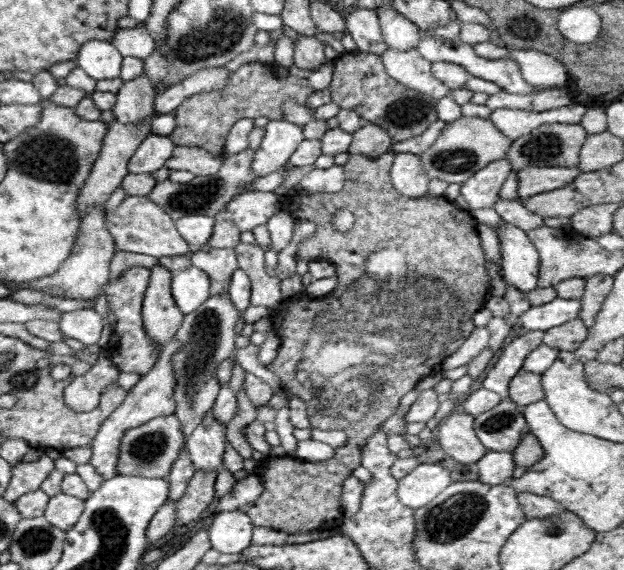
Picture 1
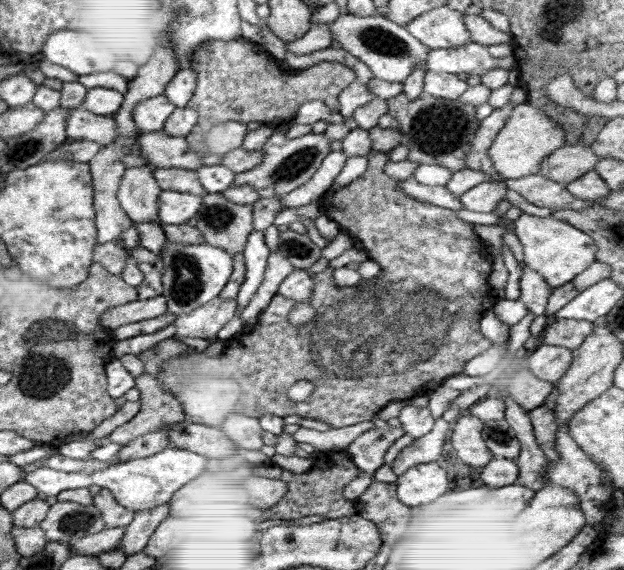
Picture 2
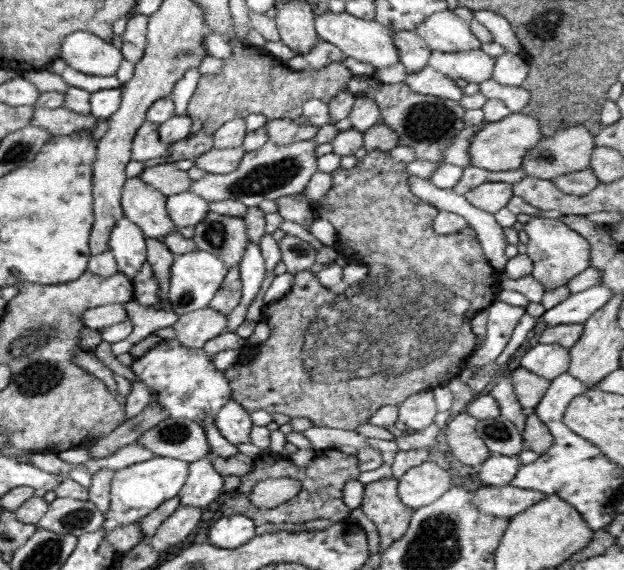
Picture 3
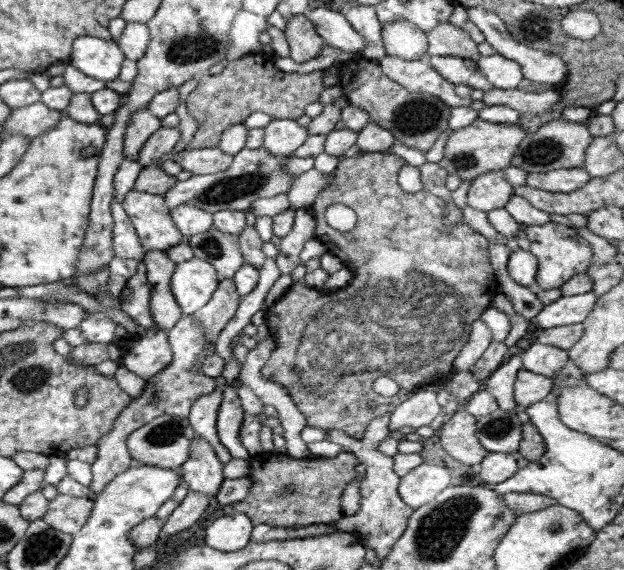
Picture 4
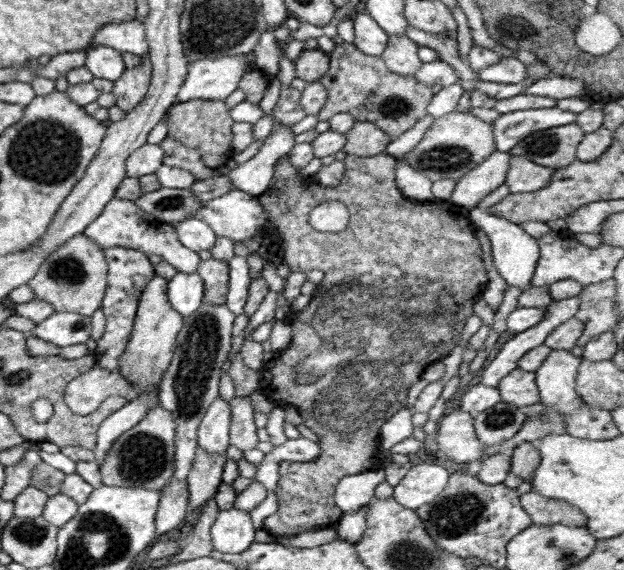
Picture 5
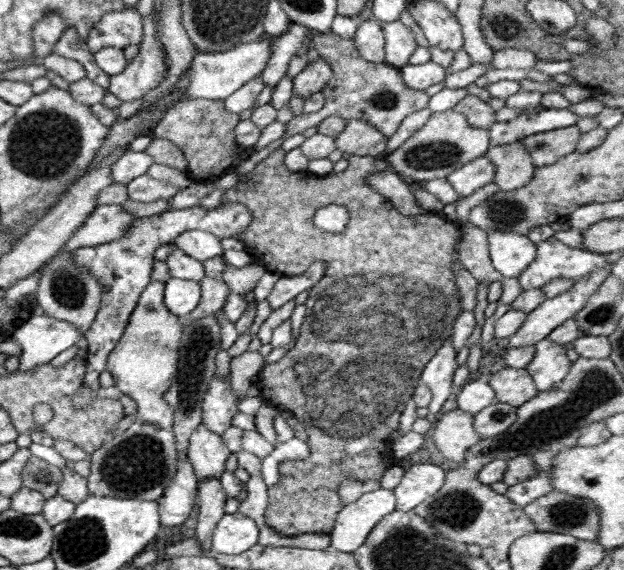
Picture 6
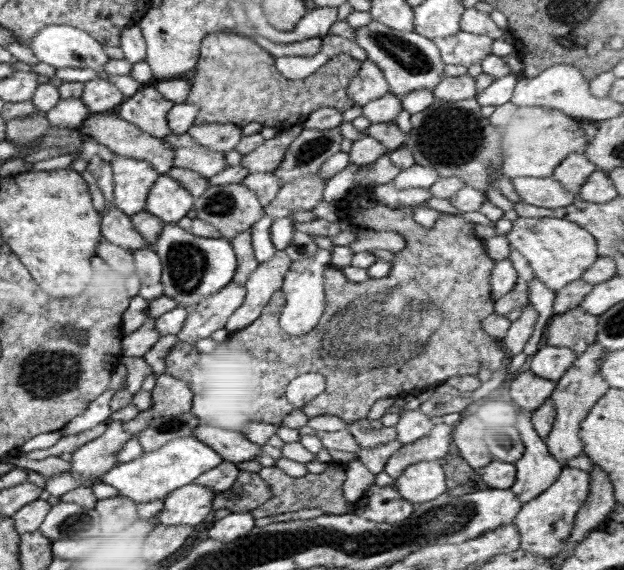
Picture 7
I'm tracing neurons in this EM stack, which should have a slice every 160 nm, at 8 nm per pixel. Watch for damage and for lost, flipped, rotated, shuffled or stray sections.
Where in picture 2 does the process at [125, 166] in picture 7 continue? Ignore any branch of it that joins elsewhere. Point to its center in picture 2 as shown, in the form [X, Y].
[139, 191]

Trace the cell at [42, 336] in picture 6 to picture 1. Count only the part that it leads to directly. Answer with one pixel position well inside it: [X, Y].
[86, 326]

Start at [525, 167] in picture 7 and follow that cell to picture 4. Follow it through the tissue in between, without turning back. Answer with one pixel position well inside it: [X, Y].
[485, 147]

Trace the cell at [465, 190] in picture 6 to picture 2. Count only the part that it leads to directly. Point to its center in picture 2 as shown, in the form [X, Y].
[483, 199]

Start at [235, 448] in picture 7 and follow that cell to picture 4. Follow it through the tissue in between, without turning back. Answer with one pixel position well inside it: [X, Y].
[164, 443]

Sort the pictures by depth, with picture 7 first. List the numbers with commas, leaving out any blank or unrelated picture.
7, 2, 3, 4, 1, 5, 6

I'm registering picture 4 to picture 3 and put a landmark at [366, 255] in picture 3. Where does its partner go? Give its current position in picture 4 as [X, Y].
[366, 255]

